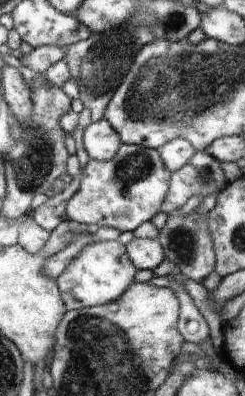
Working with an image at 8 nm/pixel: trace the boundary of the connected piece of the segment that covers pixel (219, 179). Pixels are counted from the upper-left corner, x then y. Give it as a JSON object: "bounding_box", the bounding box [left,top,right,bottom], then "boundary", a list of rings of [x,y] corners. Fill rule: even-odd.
{"bounding_box":[160,150,228,215],"boundary":[[[203,150],[196,151],[181,169],[174,171],[171,175],[171,187],[168,187],[167,195],[163,199],[160,210],[170,215],[179,207],[183,207],[192,195],[201,194],[204,197],[218,195],[227,183],[228,181],[221,168],[221,162]]]}

